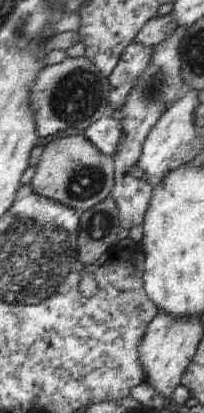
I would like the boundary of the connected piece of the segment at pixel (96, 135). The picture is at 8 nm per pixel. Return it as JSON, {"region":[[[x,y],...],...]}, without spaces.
{"region":[[[101,118],[93,122],[89,128],[85,128],[81,134],[83,138],[89,140],[93,148],[97,148],[101,154],[111,158],[121,138],[121,122],[113,118]]]}

